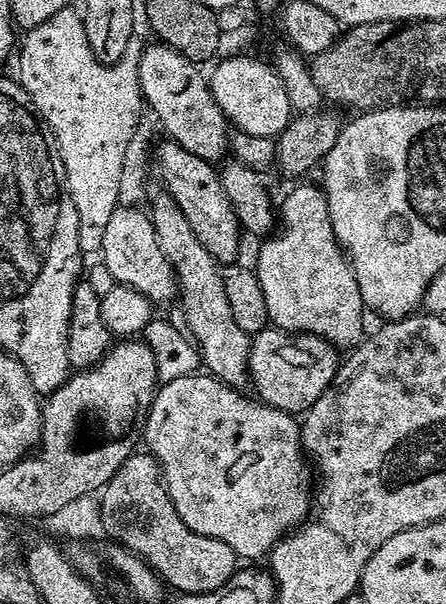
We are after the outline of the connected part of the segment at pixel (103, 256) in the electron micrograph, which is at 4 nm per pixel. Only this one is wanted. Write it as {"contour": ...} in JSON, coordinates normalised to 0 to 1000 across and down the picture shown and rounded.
{"contour":[[[283,336],[267,338],[260,349],[251,349],[251,358],[242,361],[242,376],[233,376],[233,396],[224,414],[224,432],[242,442],[242,449],[251,449],[251,462],[267,472],[285,472],[305,482],[314,482],[314,488],[323,488],[341,502],[354,498],[392,497],[399,482],[399,464],[390,459],[390,445],[377,435],[377,429],[368,422],[368,416],[359,416],[359,402],[350,402],[350,382],[336,368],[334,351],[298,346]]]}

